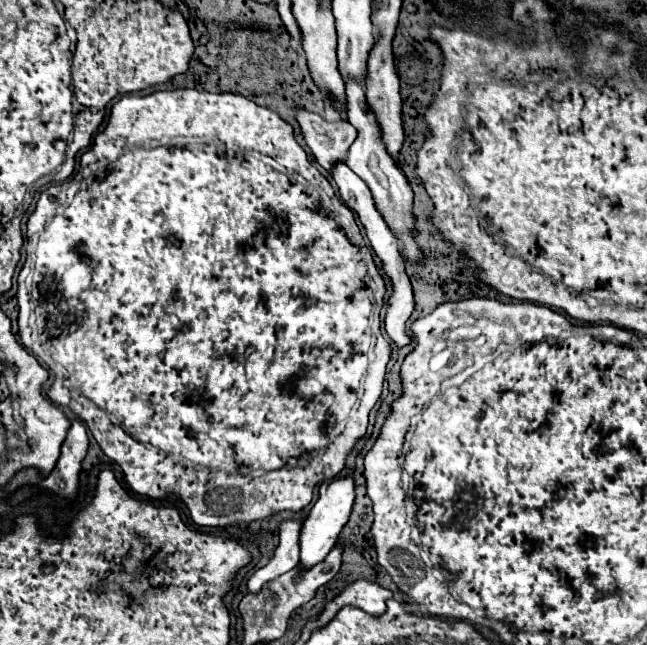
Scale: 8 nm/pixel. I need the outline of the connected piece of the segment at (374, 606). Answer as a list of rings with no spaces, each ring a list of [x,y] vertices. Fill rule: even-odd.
[[[358,580],[356,584],[348,584],[348,588],[344,588],[344,592],[336,596],[334,602],[326,606],[324,612],[328,612],[326,618],[332,620],[332,616],[340,612],[340,608],[354,606],[368,612],[370,616],[382,616],[386,612],[386,600],[390,598],[392,598],[390,590],[380,588],[378,584],[368,580]]]

